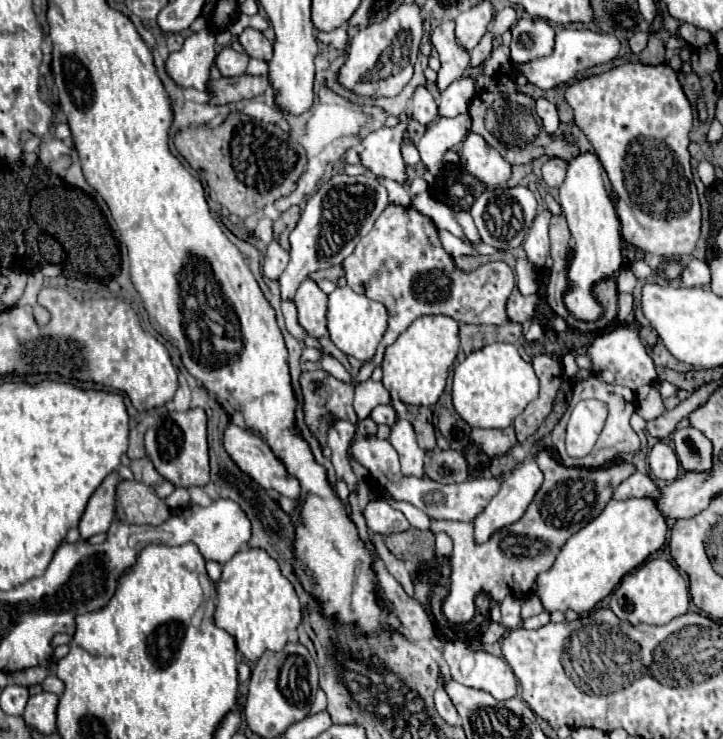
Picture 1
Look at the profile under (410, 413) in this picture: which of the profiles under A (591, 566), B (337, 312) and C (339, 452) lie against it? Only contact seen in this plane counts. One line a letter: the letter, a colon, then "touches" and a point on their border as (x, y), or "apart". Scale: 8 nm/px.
A: apart
B: apart
C: apart

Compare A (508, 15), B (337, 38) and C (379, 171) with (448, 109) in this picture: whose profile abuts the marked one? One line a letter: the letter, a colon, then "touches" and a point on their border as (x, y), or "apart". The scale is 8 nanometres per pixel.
A: apart
B: apart
C: apart

